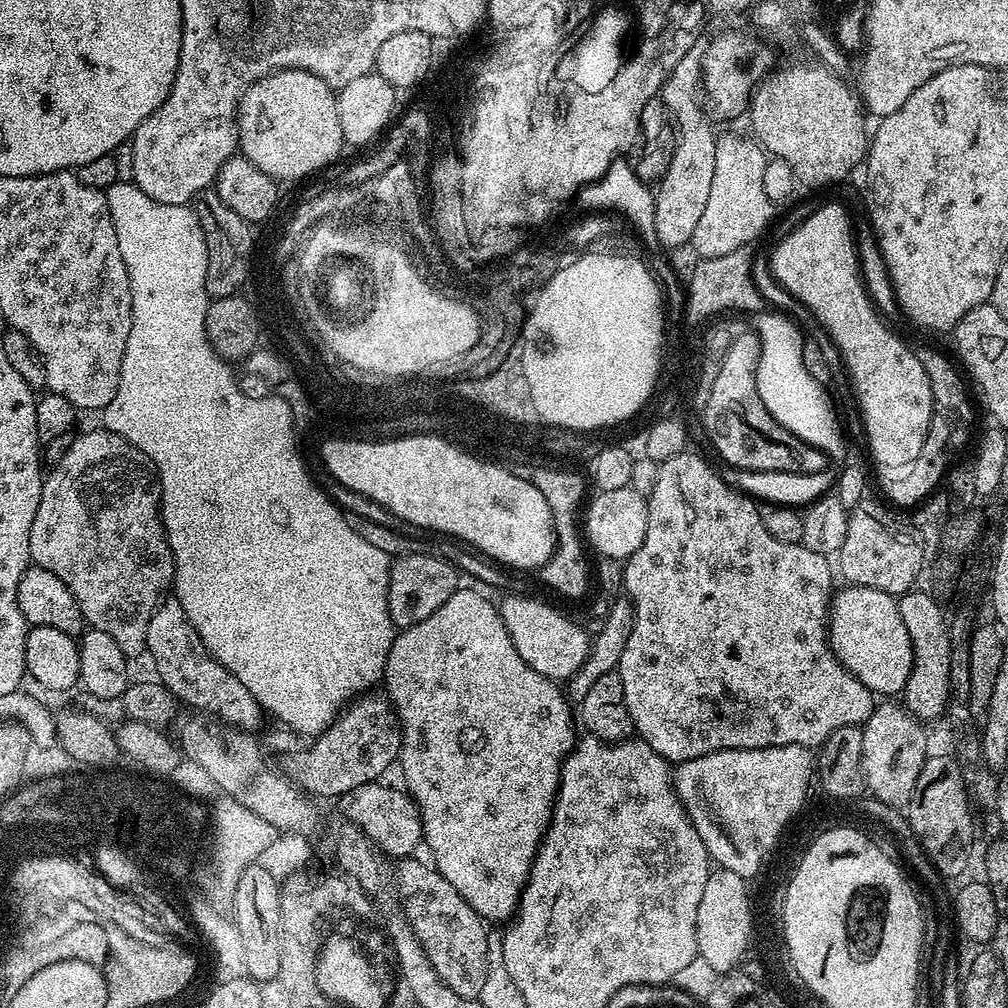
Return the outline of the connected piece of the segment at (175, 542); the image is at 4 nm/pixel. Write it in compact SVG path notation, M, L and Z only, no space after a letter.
M116 183L113 188L107 189L106 195L114 230L118 234L118 250L122 250L122 262L126 262L126 274L130 278L132 321L130 338L126 338L126 354L122 358L118 394L114 394L114 398L102 410L103 427L146 454L156 469L160 482L160 517L164 519L164 533L168 536L168 545L176 563L174 598L182 610L186 610L206 650L223 668L230 670L230 674L234 674L234 678L238 678L238 682L250 690L250 694L254 694L265 713L276 712L277 718L286 727L308 738L315 738L331 726L349 701L381 683L386 658L398 631L388 609L390 557L352 530L339 504L318 485L313 473L300 469L298 460L302 456L293 451L292 432L286 431L287 399L276 394L257 399L246 398L240 384L231 384L233 365L225 363L212 349L206 334L206 310L210 303L206 290L208 255L206 238L195 211L188 204L156 202L150 198L150 194L142 194L142 190L134 183Z

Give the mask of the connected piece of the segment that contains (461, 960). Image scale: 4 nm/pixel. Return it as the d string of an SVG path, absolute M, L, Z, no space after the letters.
M401 859L394 868L394 892L397 892L395 895L404 917L411 922L414 934L440 980L446 982L454 994L477 999L488 973L489 929L484 929L487 928L485 921L431 863L423 864L416 859Z

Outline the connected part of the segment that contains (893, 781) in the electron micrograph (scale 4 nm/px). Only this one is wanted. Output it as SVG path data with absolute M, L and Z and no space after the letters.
M880 702L873 707L870 718L865 720L862 734L860 765L864 775L864 787L874 790L874 798L899 810L907 809L910 794L914 794L914 782L918 782L918 770L928 759L926 752L927 731L903 703Z

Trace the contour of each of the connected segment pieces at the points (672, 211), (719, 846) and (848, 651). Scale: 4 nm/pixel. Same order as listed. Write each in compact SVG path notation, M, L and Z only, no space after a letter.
M694 47L680 62L674 66L670 81L662 90L665 109L676 115L674 129L676 134L676 149L670 158L669 168L658 181L655 189L654 232L655 243L660 243L664 250L671 250L689 243L697 223L705 212L709 201L710 186L714 179L715 146L717 133L712 132L712 124L700 105L702 93L702 66L704 53L699 47Z
M797 744L764 748L724 748L698 759L683 761L673 773L673 788L691 818L709 857L720 858L740 874L752 874L772 845L777 829L785 818L802 806L808 782L814 774L815 761L811 749Z
M857 584L839 589L830 605L828 642L842 666L877 697L896 698L903 693L912 673L912 643L897 597Z

